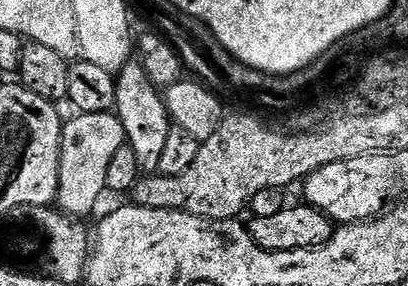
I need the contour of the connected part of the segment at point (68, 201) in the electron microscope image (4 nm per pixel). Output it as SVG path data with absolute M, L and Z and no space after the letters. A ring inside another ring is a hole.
M112 112L73 115L73 120L63 125L60 133L60 191L58 204L67 215L73 218L88 216L96 208L100 195L105 195L108 183L106 170L114 154L126 142L124 127L120 117Z

